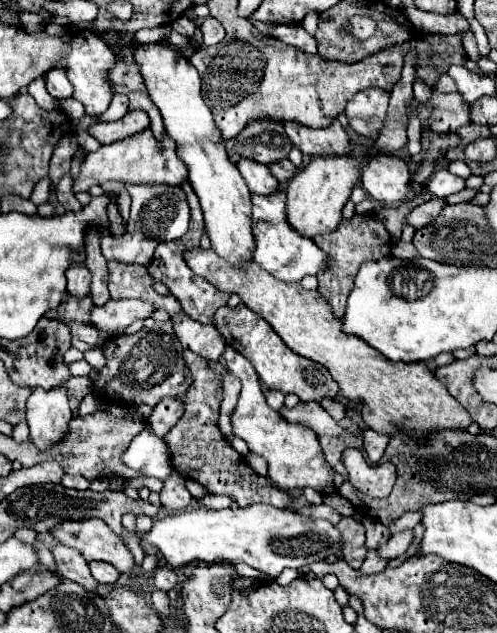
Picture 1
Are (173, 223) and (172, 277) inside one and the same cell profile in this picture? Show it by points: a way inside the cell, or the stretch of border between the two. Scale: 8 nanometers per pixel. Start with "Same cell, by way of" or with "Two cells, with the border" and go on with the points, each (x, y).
Two cells, with the border (148, 267), (151, 264), (155, 249), (162, 242), (171, 242), (172, 240), (183, 238), (183, 235), (186, 235), (188, 231), (190, 207), (181, 185)

